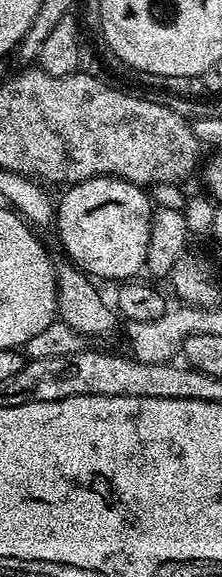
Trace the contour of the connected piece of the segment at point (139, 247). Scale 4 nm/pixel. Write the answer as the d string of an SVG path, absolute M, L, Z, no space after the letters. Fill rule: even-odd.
M95 176L82 180L71 185L65 192L68 193L61 200L59 198L55 209L54 228L60 231L60 240L68 251L67 259L97 281L128 282L139 277L136 275L142 272L146 262L146 246L150 246L150 222L154 205L149 193L141 185L131 184L116 176Z

